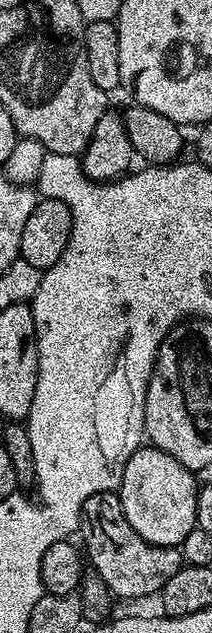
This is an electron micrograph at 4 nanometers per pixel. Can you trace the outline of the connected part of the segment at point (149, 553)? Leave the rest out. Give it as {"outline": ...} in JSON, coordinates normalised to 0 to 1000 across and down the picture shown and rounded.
{"outline":[[[528,776],[453,779],[434,785],[415,785],[415,791],[396,791],[377,828],[382,845],[392,855],[406,856],[401,882],[415,885],[420,894],[425,889],[443,894],[429,896],[439,907],[467,908],[491,918],[491,924],[509,924],[524,940],[561,948],[670,946],[684,940],[741,942],[764,927],[792,924],[792,916],[868,894],[858,872],[840,864],[759,864],[731,858],[679,855],[679,848],[660,848],[660,842],[642,842],[642,836],[623,836],[623,829],[604,829],[604,817],[585,817],[575,793]]]}

